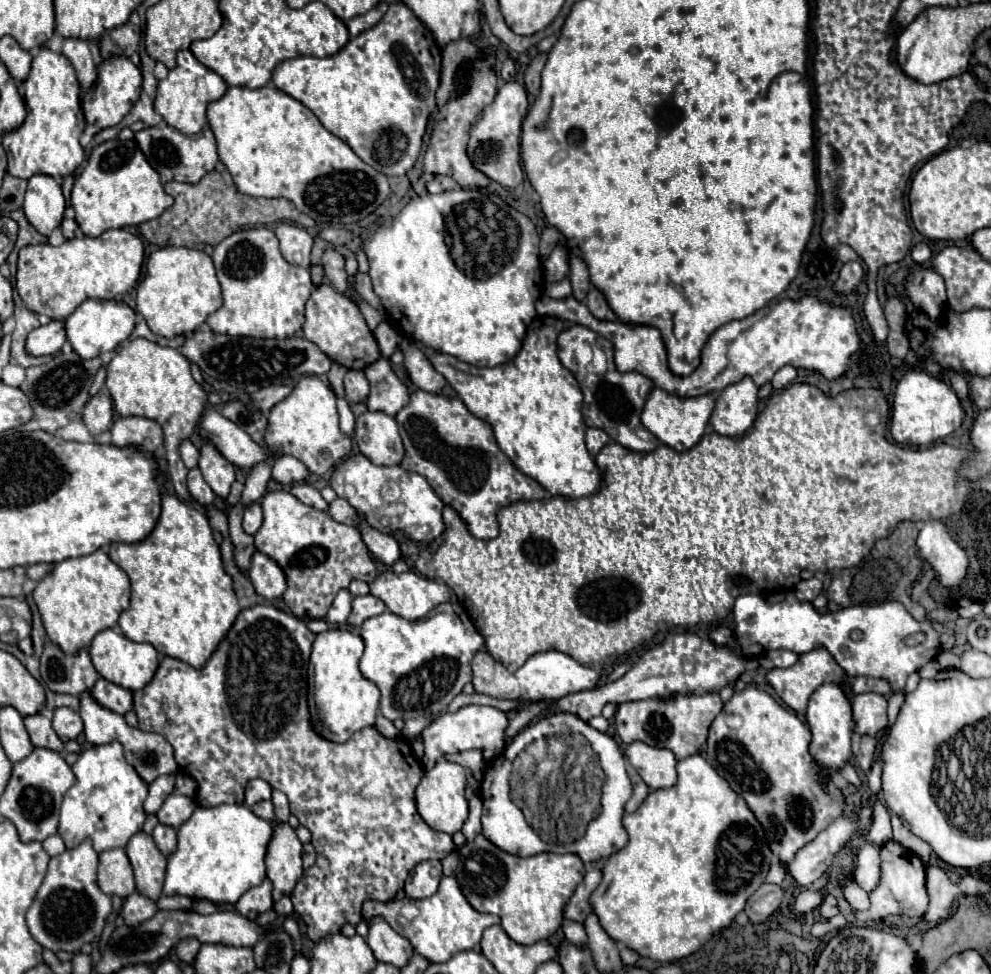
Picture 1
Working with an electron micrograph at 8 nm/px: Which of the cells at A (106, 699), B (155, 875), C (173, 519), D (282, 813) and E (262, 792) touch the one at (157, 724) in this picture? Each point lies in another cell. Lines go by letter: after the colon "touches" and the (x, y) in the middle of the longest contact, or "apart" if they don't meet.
A: touches (132, 700)
B: apart
C: touches (212, 652)
D: touches (285, 796)
E: touches (253, 779)

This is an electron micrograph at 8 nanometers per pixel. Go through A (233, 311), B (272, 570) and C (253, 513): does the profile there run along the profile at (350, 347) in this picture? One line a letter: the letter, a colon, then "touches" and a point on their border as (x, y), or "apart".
A: touches (303, 310)
B: apart
C: apart

